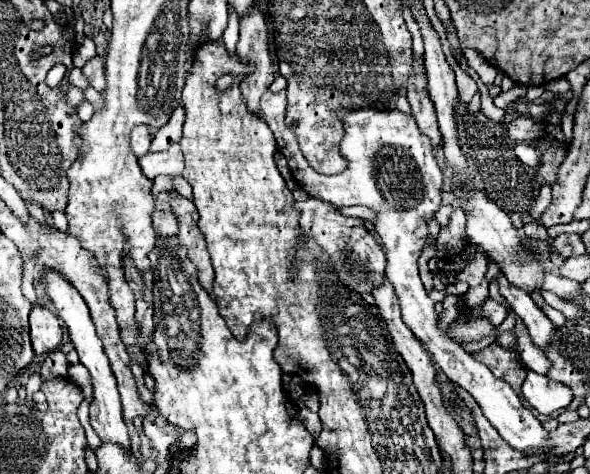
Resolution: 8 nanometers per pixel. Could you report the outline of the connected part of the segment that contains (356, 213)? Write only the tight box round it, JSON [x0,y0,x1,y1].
[339,206,373,222]

